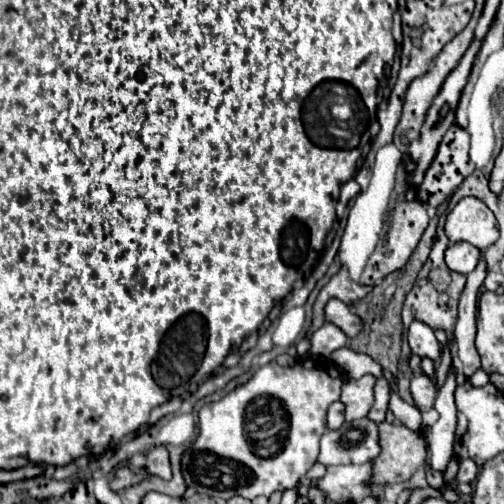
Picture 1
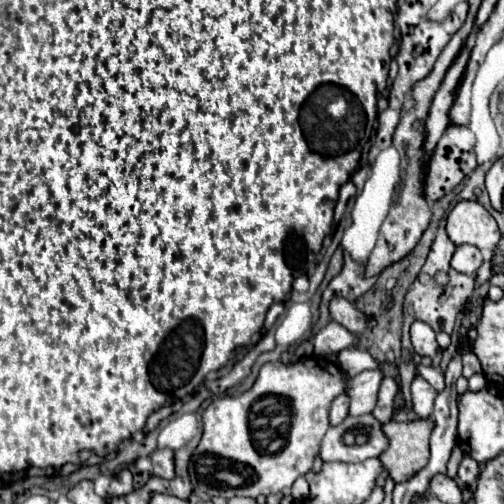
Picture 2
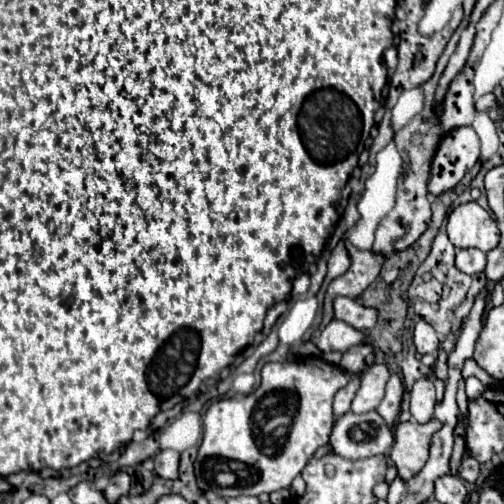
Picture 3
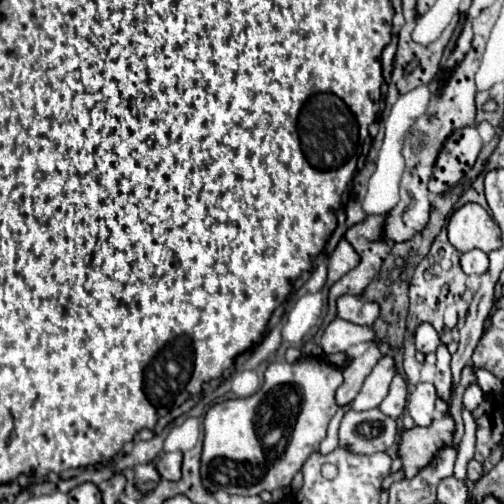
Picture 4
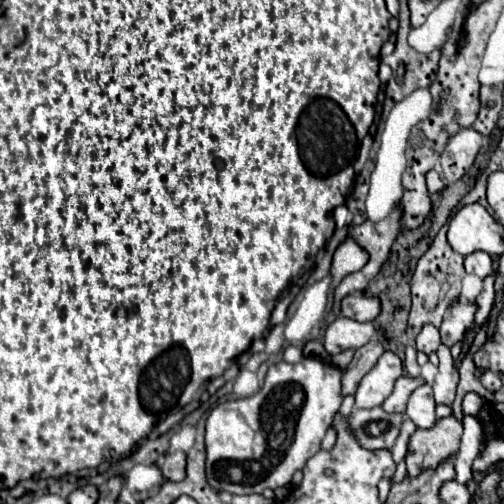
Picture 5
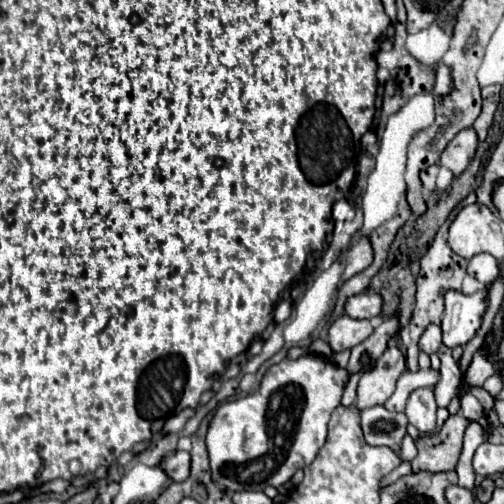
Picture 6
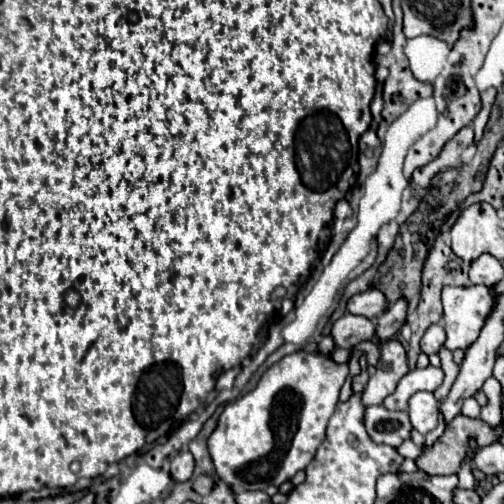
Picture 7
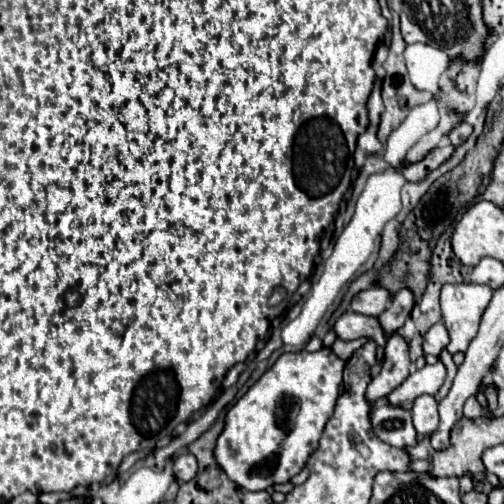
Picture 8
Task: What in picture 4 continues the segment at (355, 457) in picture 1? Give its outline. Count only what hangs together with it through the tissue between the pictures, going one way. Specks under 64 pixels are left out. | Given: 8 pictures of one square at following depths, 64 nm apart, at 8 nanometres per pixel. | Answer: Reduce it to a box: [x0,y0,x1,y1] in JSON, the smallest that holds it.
[340,408,396,456]

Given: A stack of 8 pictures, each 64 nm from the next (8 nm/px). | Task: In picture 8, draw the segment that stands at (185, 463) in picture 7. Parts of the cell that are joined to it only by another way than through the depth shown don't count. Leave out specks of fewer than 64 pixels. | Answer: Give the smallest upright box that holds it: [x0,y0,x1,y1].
[174,454,196,482]

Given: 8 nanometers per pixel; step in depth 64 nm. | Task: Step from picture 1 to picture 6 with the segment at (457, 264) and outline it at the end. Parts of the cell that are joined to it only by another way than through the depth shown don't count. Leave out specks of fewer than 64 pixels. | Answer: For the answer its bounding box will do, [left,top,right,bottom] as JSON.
[468,254,498,284]

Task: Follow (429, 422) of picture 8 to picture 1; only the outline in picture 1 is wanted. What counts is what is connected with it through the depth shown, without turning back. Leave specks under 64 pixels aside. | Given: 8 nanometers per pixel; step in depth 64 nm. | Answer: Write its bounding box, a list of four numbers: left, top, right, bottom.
[410,374,436,412]

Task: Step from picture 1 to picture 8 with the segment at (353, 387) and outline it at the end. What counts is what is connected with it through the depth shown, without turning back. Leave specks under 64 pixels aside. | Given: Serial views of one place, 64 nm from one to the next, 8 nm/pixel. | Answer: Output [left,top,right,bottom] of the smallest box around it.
[366,334,410,404]

